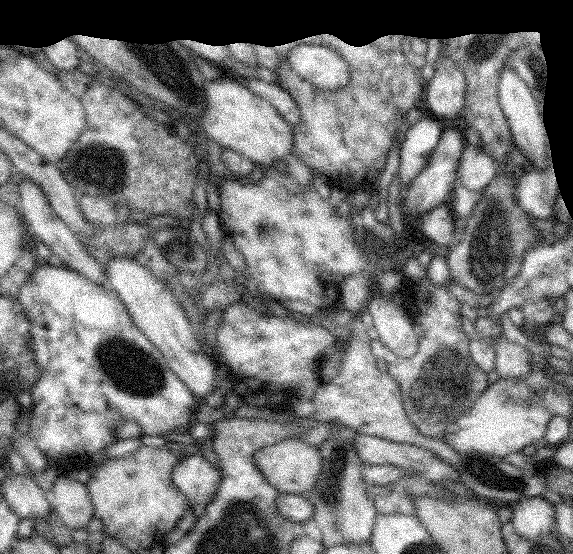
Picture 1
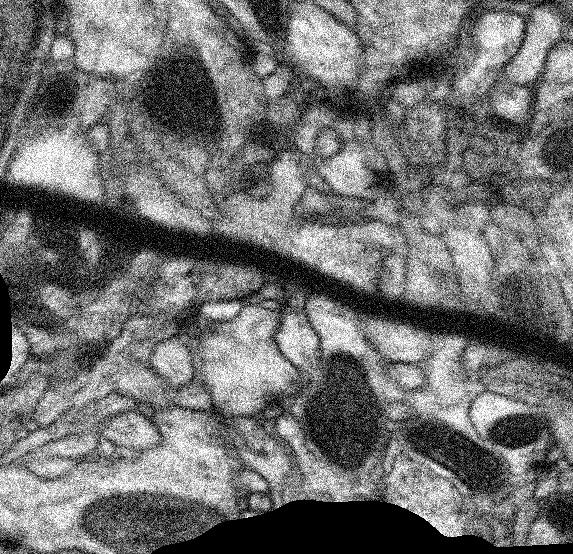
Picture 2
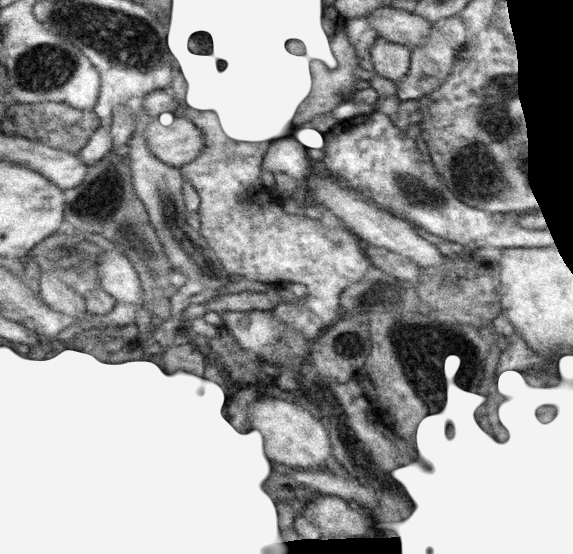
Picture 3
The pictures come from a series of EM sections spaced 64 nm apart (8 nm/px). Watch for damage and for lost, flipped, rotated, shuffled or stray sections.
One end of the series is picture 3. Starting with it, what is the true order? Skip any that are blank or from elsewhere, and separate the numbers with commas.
3, 2, 1

